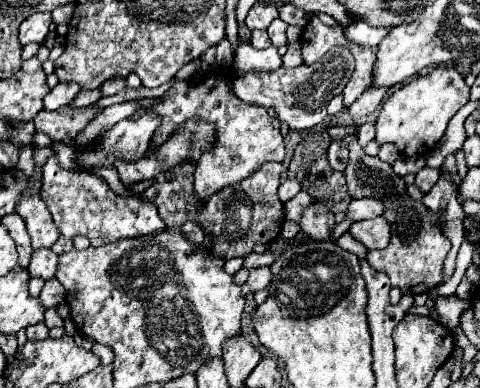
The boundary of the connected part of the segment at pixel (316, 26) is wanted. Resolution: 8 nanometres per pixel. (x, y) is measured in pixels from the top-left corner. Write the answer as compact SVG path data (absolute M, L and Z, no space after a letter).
M317 16L303 28L301 36L301 56L303 64L315 64L321 56L333 48L343 46L347 40L343 38L343 26L325 26Z

